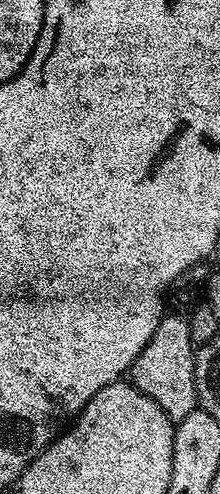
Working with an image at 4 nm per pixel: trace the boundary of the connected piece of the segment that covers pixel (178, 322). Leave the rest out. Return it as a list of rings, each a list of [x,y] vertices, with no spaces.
[[[168,312],[160,319],[158,328],[154,328],[150,344],[146,344],[146,348],[142,348],[142,352],[134,360],[130,381],[138,388],[138,392],[150,396],[150,400],[154,400],[154,404],[158,404],[158,408],[162,408],[162,412],[166,412],[168,419],[175,424],[190,416],[190,412],[198,406],[194,380],[195,363],[196,350],[187,317],[180,312]]]

